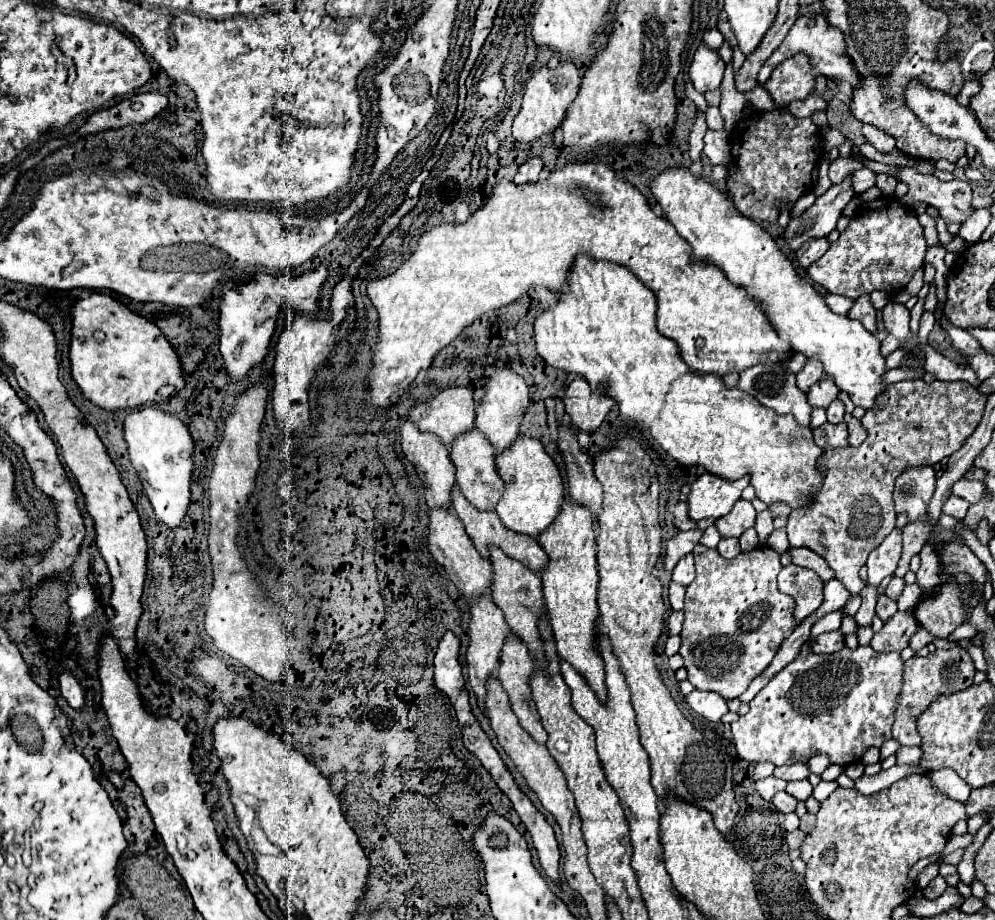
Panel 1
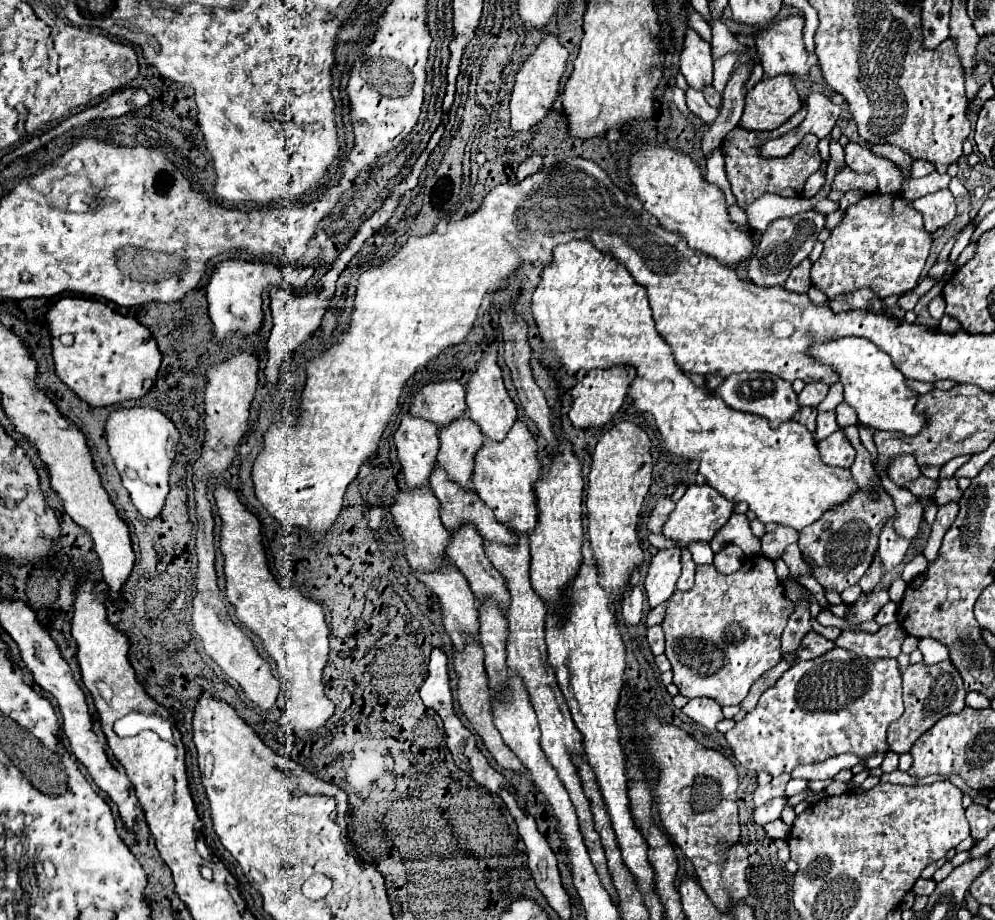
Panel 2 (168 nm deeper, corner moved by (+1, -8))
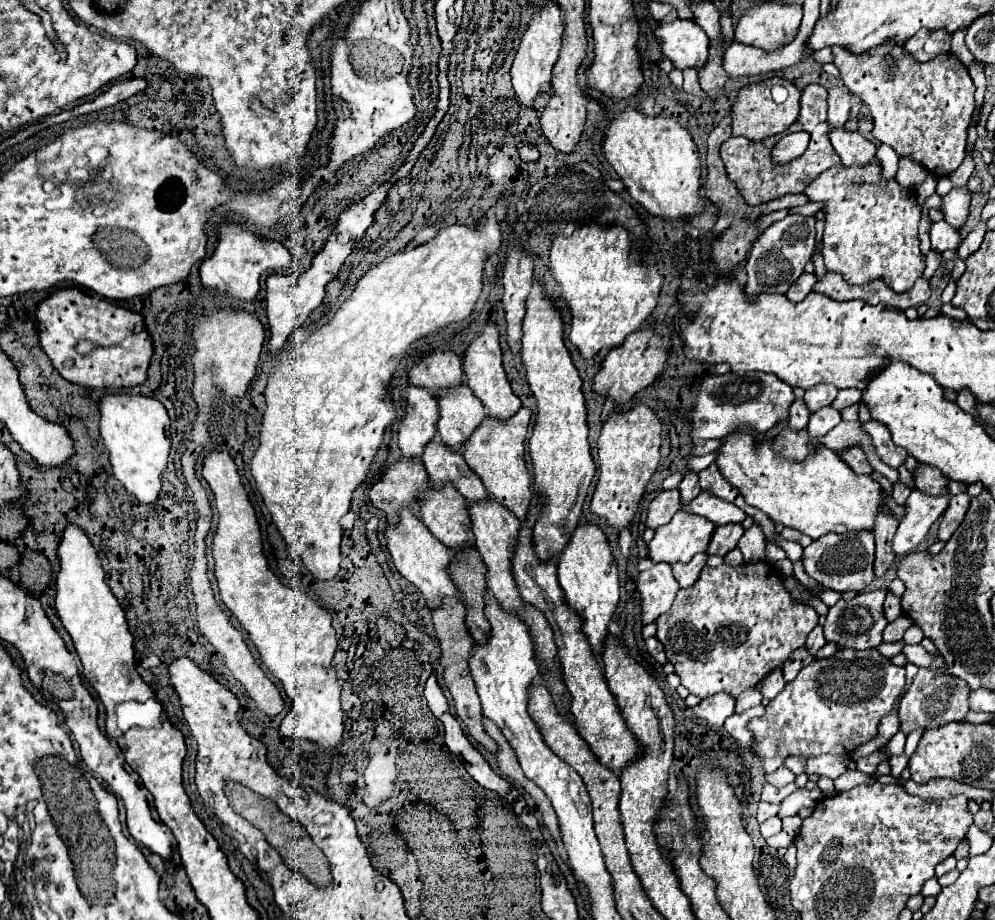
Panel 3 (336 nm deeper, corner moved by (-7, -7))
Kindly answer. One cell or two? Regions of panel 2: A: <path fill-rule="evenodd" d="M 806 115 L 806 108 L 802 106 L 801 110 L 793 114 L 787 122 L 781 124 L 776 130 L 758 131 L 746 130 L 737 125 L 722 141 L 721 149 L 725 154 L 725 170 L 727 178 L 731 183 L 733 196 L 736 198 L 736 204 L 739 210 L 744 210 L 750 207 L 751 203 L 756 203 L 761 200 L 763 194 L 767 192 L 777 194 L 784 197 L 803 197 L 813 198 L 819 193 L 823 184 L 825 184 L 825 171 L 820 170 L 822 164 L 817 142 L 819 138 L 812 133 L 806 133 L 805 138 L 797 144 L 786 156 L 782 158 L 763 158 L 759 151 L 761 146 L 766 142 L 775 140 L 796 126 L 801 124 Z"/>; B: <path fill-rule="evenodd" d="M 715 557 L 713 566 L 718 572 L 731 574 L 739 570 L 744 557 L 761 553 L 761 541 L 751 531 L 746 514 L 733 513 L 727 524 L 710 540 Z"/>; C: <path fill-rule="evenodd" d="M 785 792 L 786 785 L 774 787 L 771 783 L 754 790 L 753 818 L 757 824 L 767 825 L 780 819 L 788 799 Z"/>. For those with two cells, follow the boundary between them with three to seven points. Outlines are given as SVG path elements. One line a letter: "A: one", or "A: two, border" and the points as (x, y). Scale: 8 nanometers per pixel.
A: two, border (819, 170), (817, 169), (804, 182), (802, 196)
B: two, border (715, 553), (727, 543), (732, 543), (737, 545), (745, 555)
C: two, border (784, 797), (773, 797), (754, 807)

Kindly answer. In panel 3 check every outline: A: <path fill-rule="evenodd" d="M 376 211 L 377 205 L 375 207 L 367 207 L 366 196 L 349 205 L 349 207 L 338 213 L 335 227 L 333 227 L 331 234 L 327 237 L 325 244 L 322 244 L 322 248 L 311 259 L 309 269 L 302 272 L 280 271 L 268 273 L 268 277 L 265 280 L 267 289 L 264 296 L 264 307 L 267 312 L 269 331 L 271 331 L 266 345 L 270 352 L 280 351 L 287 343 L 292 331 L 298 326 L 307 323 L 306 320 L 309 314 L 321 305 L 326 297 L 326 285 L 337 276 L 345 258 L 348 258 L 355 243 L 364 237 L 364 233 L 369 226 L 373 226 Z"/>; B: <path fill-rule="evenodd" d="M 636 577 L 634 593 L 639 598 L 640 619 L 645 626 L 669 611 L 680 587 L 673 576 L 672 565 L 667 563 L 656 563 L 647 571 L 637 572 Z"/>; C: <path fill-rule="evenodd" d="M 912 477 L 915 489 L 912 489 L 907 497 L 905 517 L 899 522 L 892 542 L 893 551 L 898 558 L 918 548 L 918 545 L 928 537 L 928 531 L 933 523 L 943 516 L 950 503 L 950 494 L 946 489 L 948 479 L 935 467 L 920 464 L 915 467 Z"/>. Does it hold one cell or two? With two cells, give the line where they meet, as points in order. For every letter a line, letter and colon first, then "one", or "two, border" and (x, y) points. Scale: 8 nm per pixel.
A: one
B: one
C: two, border (915, 489), (917, 488), (932, 495), (948, 494)

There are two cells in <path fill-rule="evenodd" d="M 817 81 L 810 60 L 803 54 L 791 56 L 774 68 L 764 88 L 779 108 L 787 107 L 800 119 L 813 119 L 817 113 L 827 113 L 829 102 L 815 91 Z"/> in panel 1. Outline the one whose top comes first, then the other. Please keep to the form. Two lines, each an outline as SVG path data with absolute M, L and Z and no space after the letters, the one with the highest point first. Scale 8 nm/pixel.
M803 54L791 56L774 68L770 78L764 83L764 88L770 94L774 104L779 108L787 107L795 100L804 100L810 93L815 92L814 80L817 81L810 60Z
M818 91L810 93L804 100L795 100L787 106L790 114L800 119L813 119L817 113L827 113L828 108L829 102Z

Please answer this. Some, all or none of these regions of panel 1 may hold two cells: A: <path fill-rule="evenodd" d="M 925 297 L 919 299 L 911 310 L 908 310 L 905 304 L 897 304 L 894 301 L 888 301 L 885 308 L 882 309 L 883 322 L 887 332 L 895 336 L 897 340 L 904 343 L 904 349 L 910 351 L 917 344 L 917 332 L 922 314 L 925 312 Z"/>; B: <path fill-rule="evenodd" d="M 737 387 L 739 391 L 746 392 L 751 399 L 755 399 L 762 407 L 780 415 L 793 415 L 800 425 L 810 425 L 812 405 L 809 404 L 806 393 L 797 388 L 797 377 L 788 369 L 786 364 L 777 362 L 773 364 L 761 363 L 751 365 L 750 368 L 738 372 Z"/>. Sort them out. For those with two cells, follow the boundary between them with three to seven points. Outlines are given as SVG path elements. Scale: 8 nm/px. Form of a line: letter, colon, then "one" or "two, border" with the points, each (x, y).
A: two, border (909, 310), (908, 328), (916, 335)
B: one

